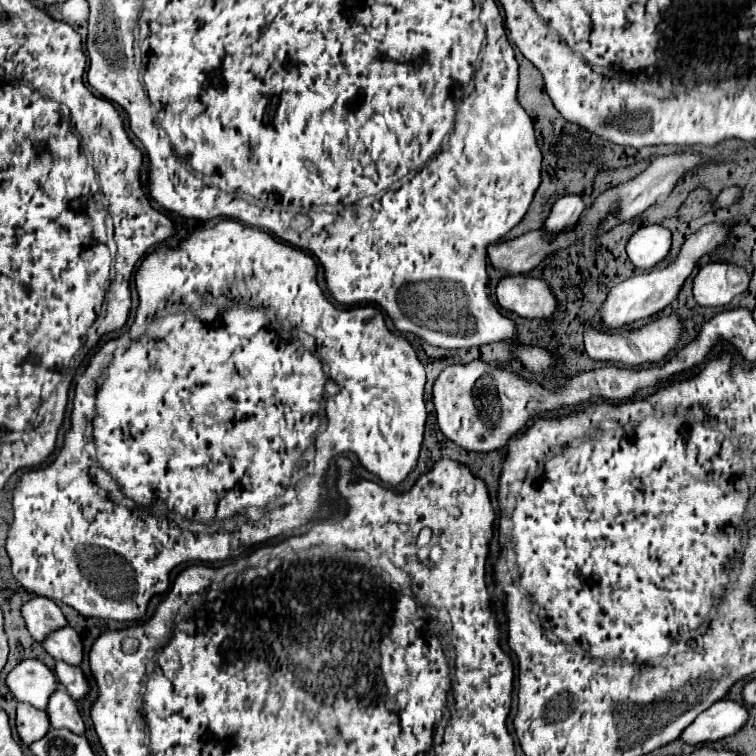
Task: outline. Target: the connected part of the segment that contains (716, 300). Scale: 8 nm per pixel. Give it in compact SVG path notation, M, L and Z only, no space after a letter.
M710 262L700 268L692 282L694 300L700 306L726 306L748 290L750 276L742 266Z

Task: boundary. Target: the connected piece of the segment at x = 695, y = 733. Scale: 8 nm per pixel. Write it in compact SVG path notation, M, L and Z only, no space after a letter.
M720 700L704 710L684 732L682 740L688 744L714 742L726 736L732 736L744 728L750 712L748 706L734 700Z

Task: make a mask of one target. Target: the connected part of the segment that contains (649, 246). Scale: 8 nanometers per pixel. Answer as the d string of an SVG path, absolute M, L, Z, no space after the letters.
M660 224L642 226L630 236L626 244L626 254L636 268L650 270L666 258L670 246L672 246L672 234L668 228Z

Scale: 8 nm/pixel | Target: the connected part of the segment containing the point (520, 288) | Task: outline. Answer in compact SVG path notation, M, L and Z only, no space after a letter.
M522 274L502 278L496 286L496 300L502 310L530 320L550 320L558 304L546 280Z

